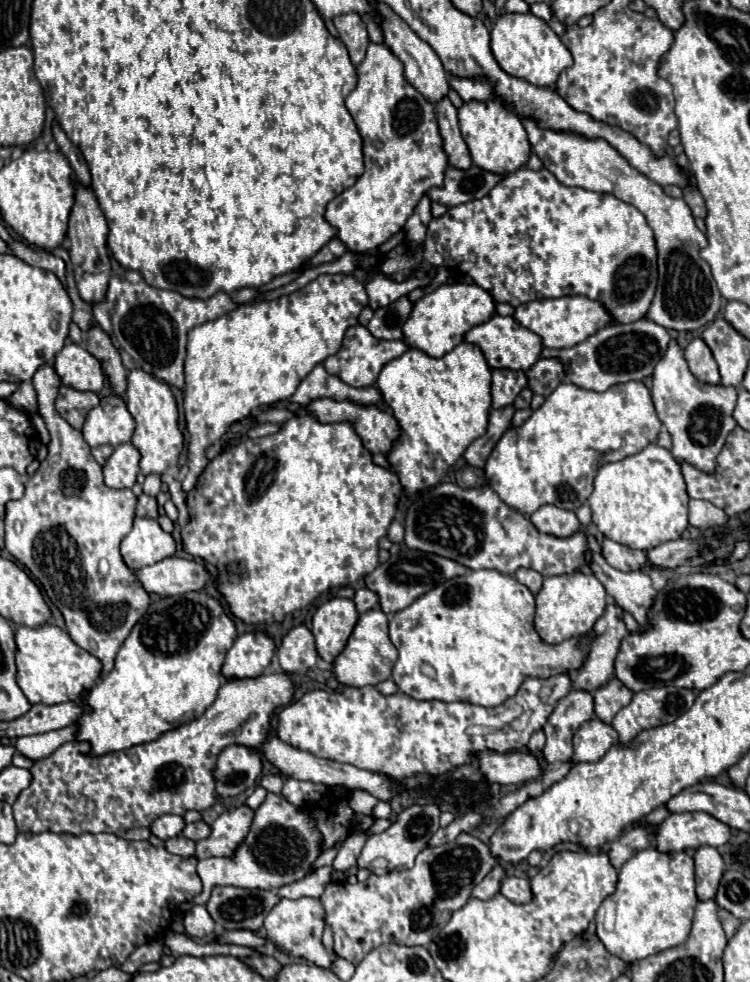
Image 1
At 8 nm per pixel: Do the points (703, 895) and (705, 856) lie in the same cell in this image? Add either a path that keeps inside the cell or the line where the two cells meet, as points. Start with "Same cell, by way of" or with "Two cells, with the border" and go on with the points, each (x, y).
Same cell, by way of (705, 876)

